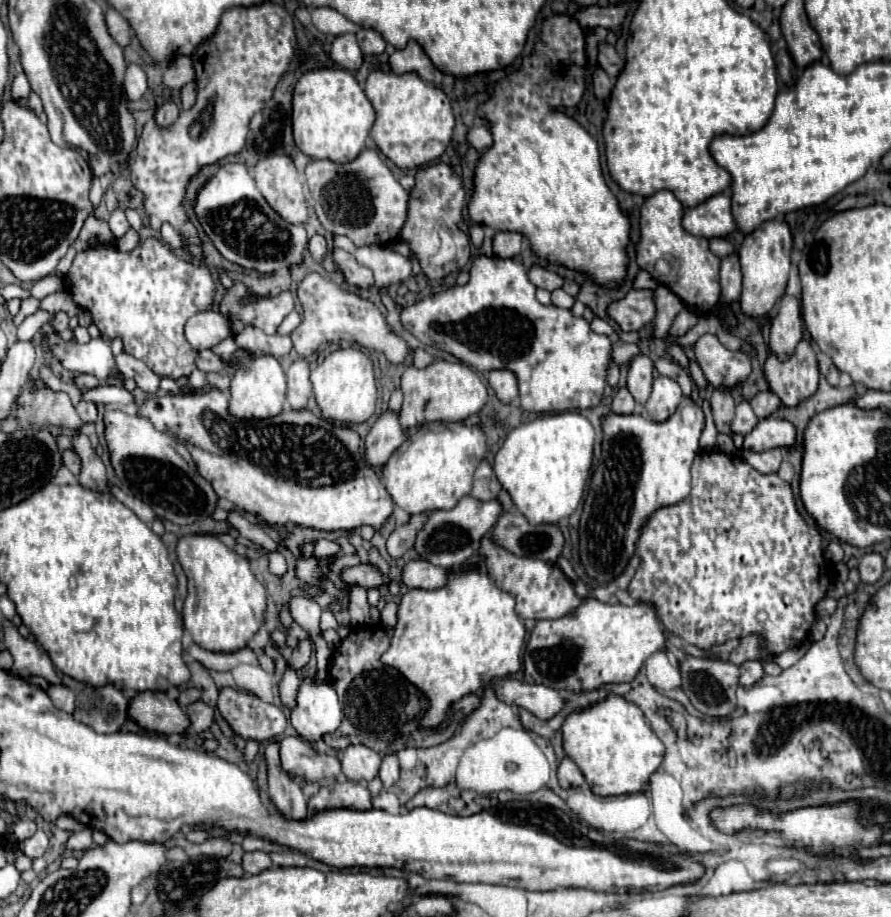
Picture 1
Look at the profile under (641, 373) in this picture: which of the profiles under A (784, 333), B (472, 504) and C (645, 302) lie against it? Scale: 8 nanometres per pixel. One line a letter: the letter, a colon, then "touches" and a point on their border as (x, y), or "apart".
A: apart
B: apart
C: apart

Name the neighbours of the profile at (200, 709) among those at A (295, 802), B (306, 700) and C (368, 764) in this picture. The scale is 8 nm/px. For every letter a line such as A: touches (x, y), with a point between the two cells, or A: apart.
A: apart
B: apart
C: apart

